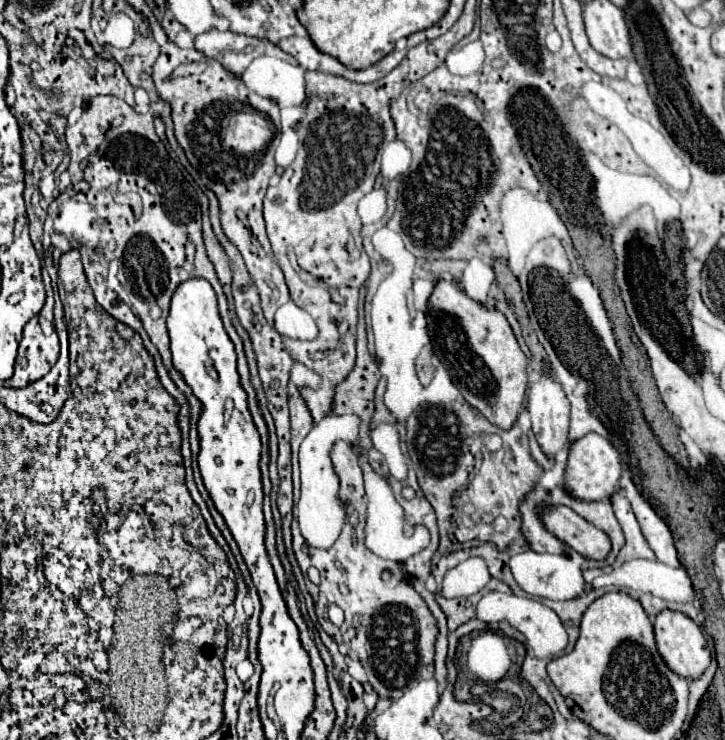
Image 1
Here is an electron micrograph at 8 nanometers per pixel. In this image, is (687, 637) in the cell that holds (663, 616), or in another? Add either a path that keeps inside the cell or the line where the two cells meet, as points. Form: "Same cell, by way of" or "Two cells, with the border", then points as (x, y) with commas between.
Same cell, by way of (674, 631)

